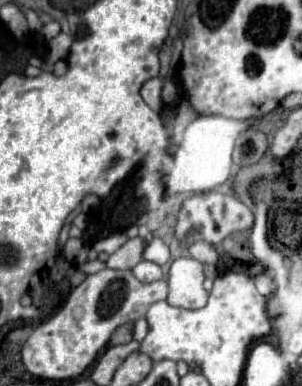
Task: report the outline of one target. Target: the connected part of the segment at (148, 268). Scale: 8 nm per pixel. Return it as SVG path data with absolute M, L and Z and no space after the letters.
M140 261L140 263L132 269L132 273L134 273L142 283L152 283L152 281L162 279L162 269L160 269L160 265L150 263L150 261Z

